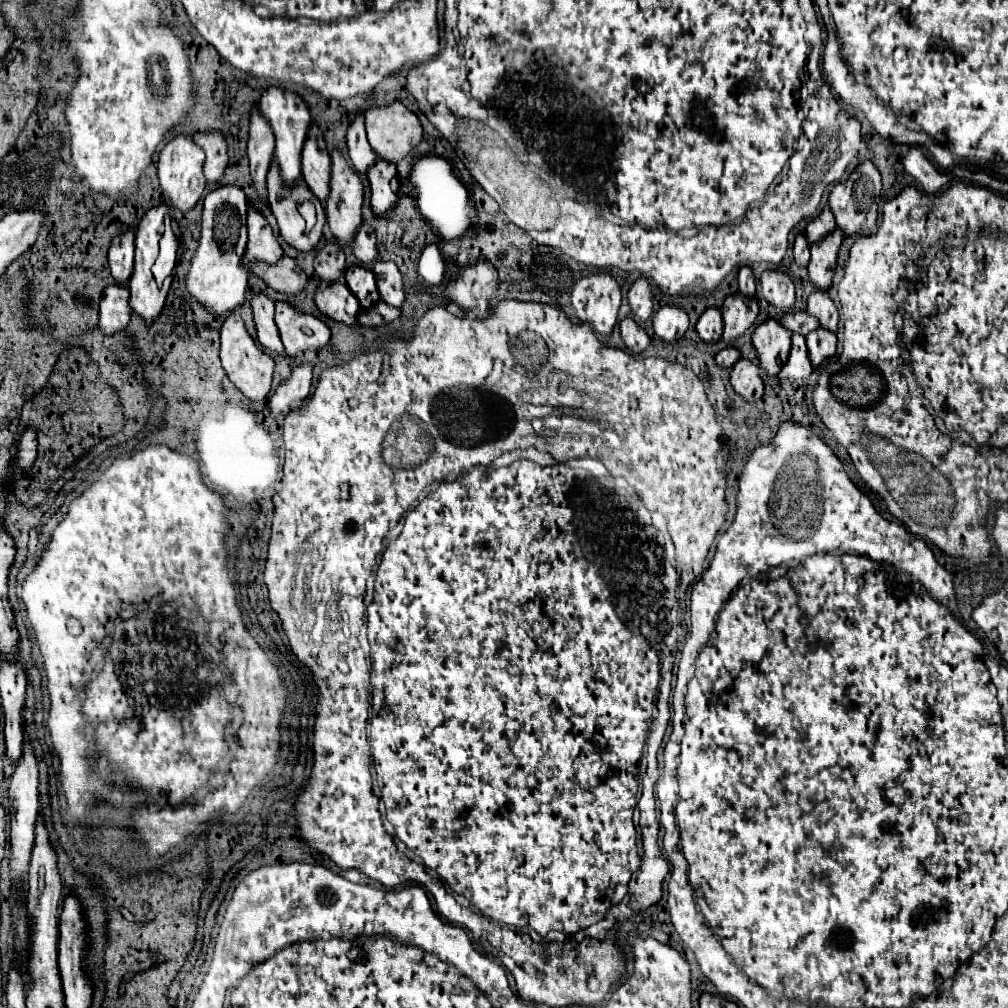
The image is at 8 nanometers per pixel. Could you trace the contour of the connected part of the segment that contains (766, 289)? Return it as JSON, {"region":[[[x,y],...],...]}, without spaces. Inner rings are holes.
{"region":[[[765,271],[761,275],[761,289],[763,289],[763,297],[779,311],[787,313],[793,309],[795,287],[793,287],[793,281],[785,273]]]}

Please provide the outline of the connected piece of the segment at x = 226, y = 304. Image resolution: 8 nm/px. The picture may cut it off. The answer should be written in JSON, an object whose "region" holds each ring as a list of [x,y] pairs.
{"region":[[[235,185],[219,187],[207,193],[201,221],[201,239],[195,249],[185,287],[189,295],[213,315],[225,315],[245,303],[247,273],[241,267],[241,257],[247,243],[247,199],[245,193]]]}

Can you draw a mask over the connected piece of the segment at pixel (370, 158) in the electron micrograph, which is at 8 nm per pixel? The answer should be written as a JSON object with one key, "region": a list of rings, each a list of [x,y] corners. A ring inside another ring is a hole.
{"region":[[[355,119],[347,131],[347,145],[349,145],[349,157],[357,169],[357,173],[365,175],[367,169],[371,169],[371,165],[375,165],[375,161],[379,157],[375,157],[367,135],[365,135],[365,125],[363,119]]]}

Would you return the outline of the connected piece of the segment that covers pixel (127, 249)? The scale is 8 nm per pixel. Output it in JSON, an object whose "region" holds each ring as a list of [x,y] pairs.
{"region":[[[127,229],[123,235],[115,237],[109,247],[109,269],[119,285],[125,285],[131,279],[133,253],[135,253],[135,233]]]}

